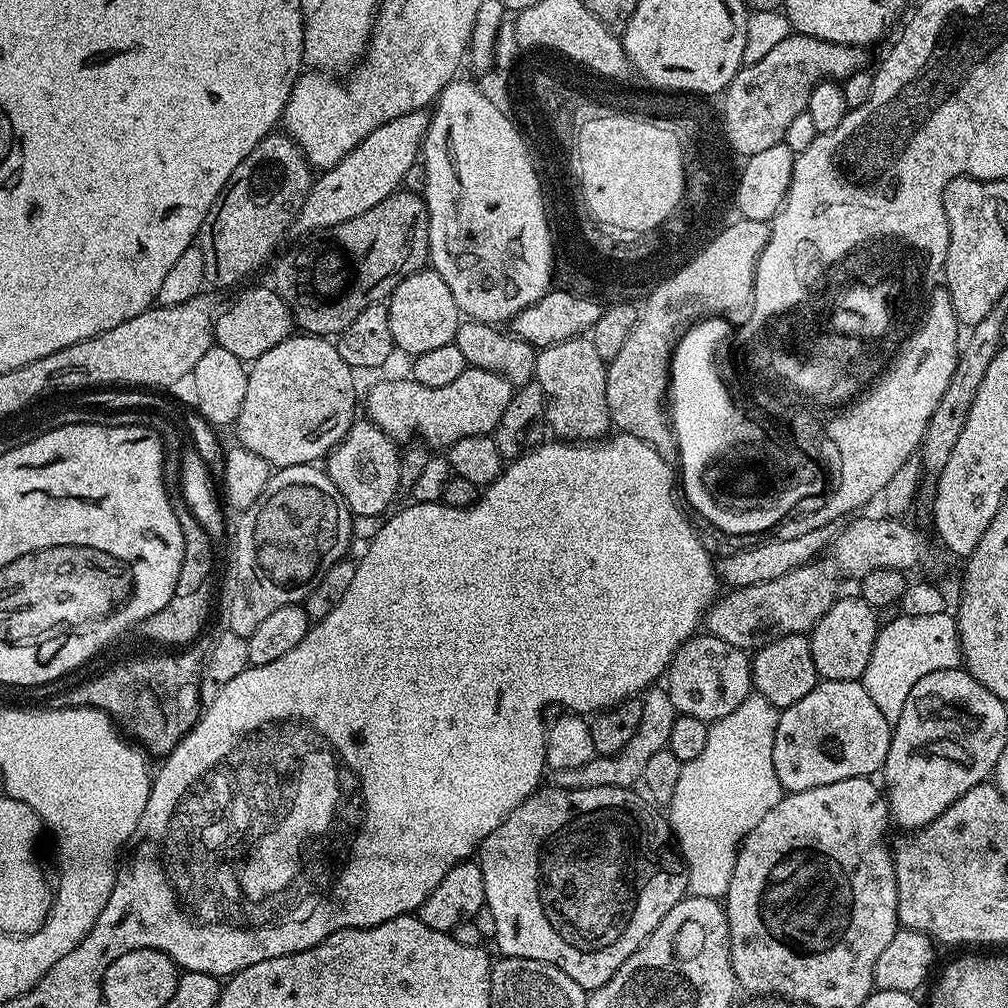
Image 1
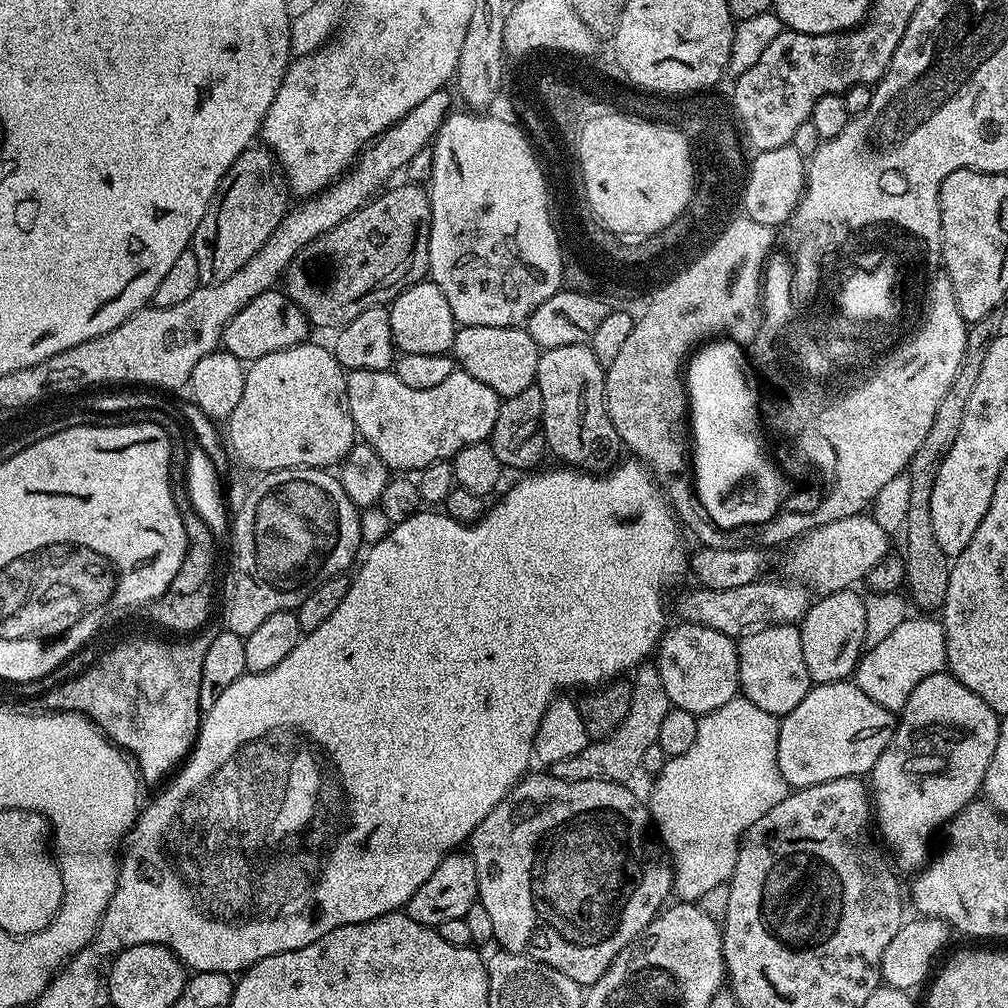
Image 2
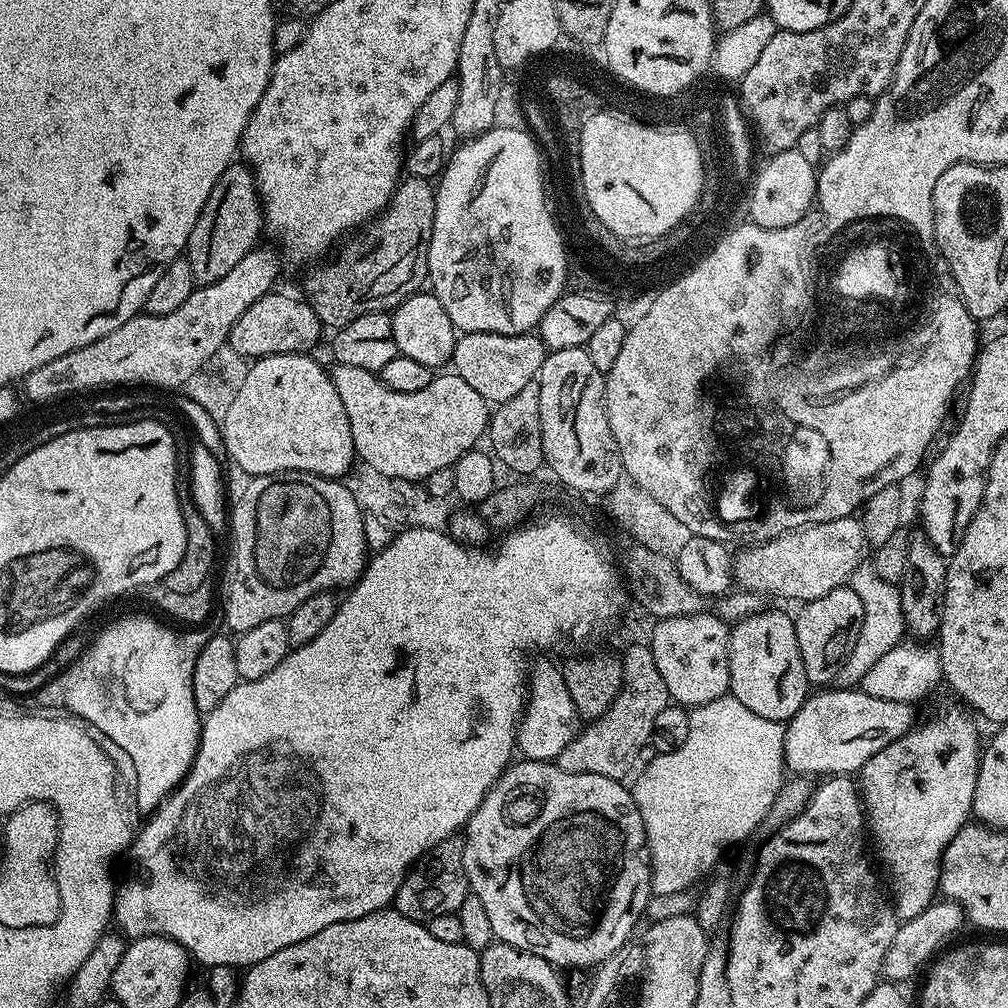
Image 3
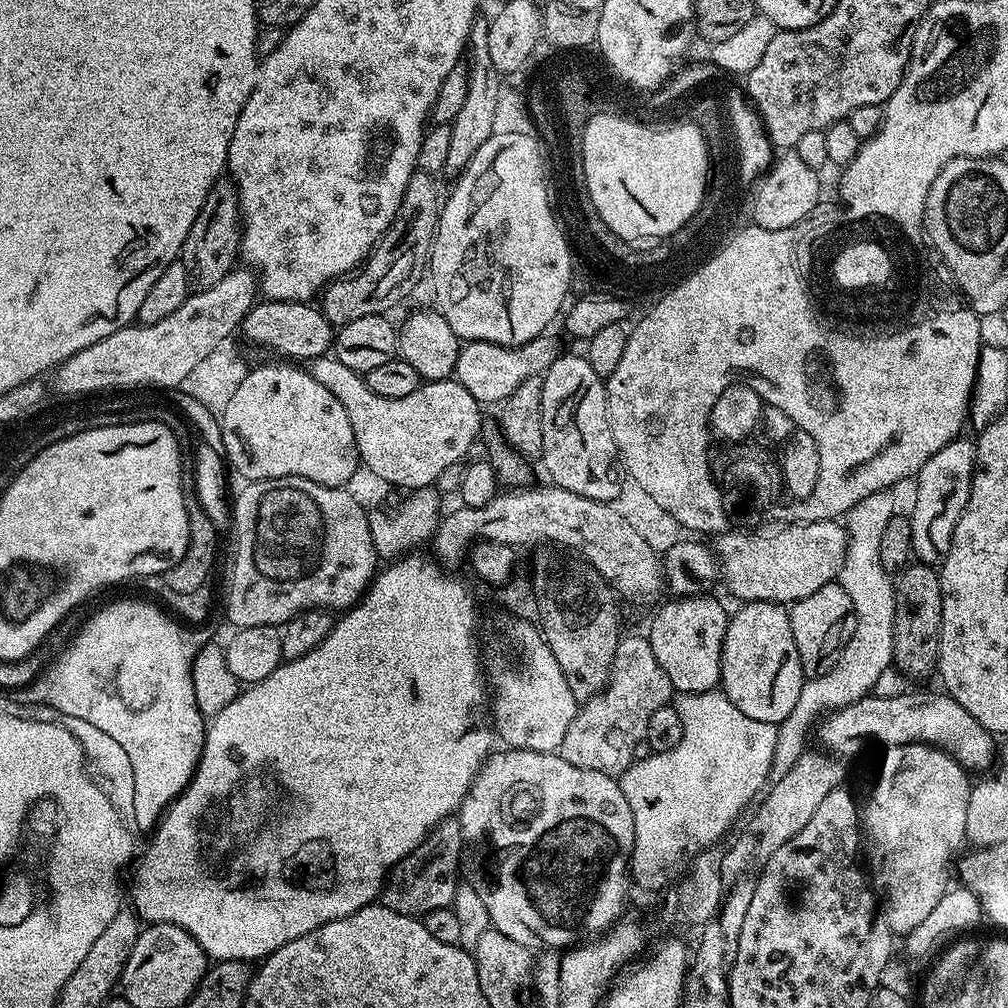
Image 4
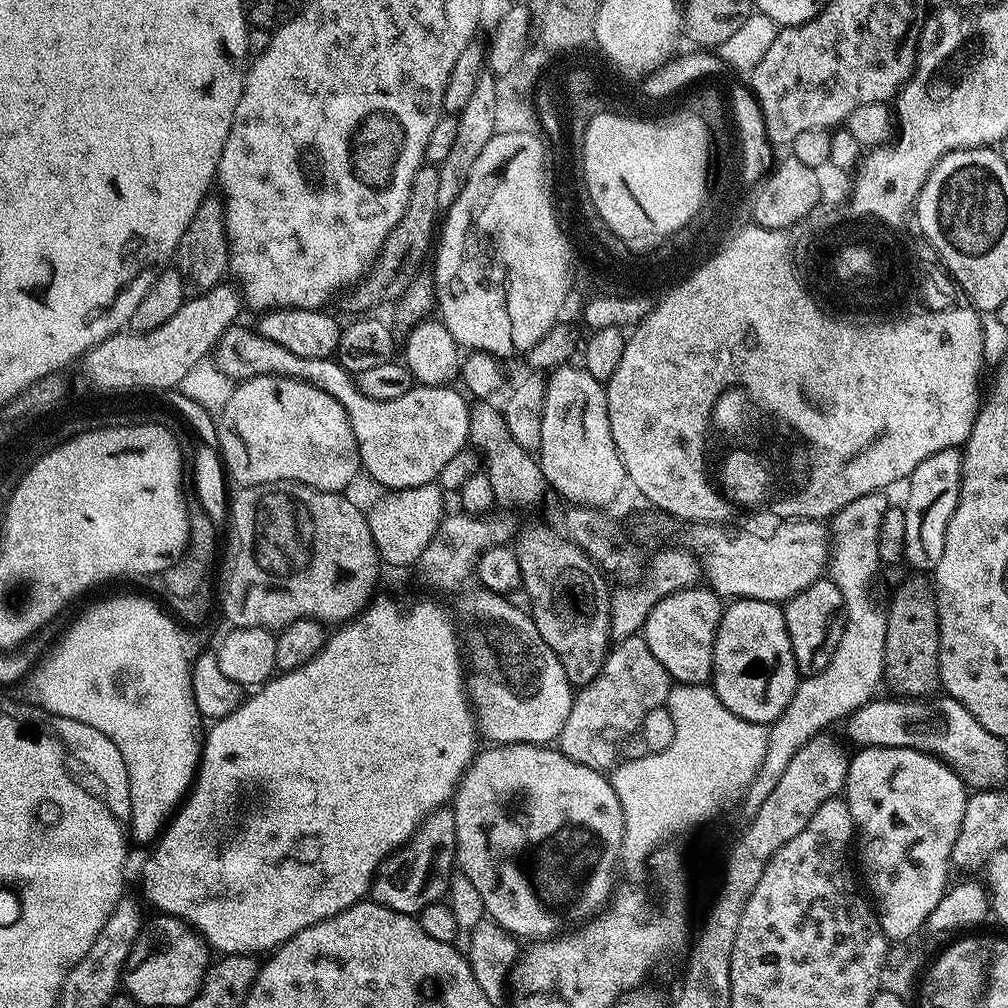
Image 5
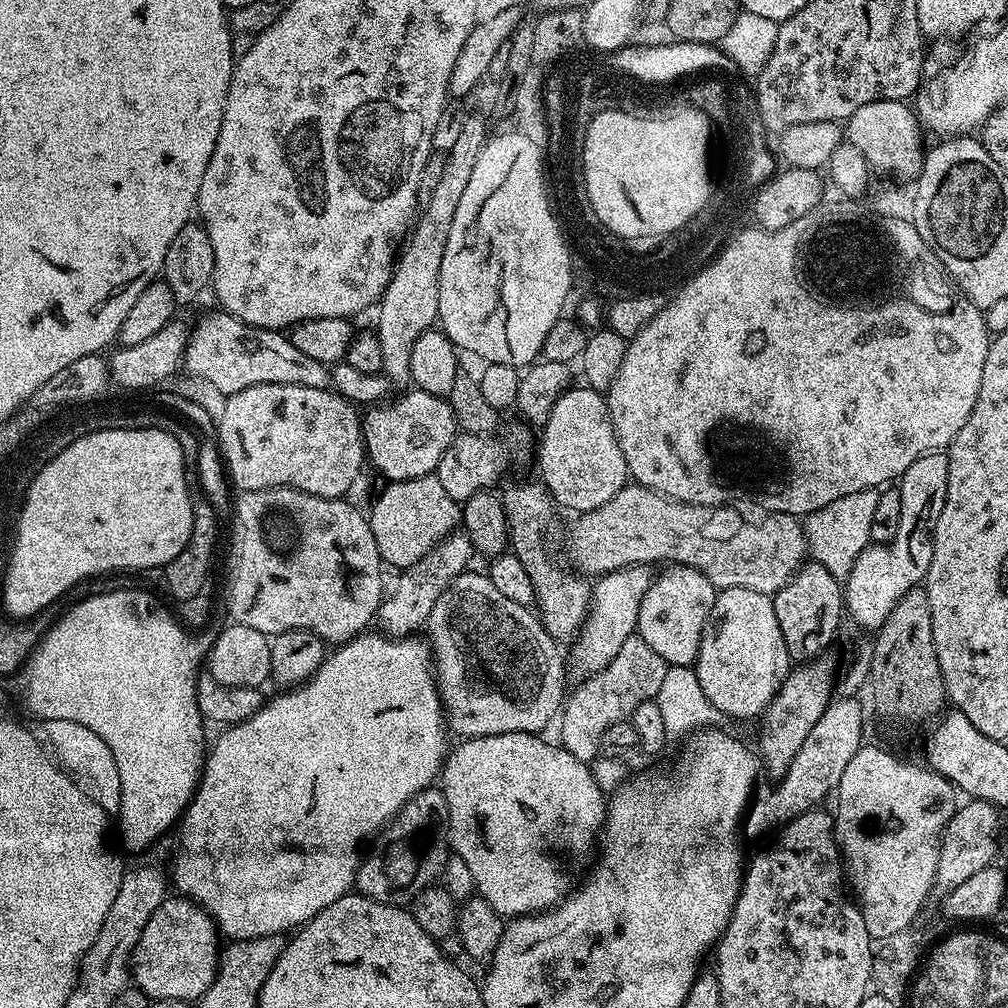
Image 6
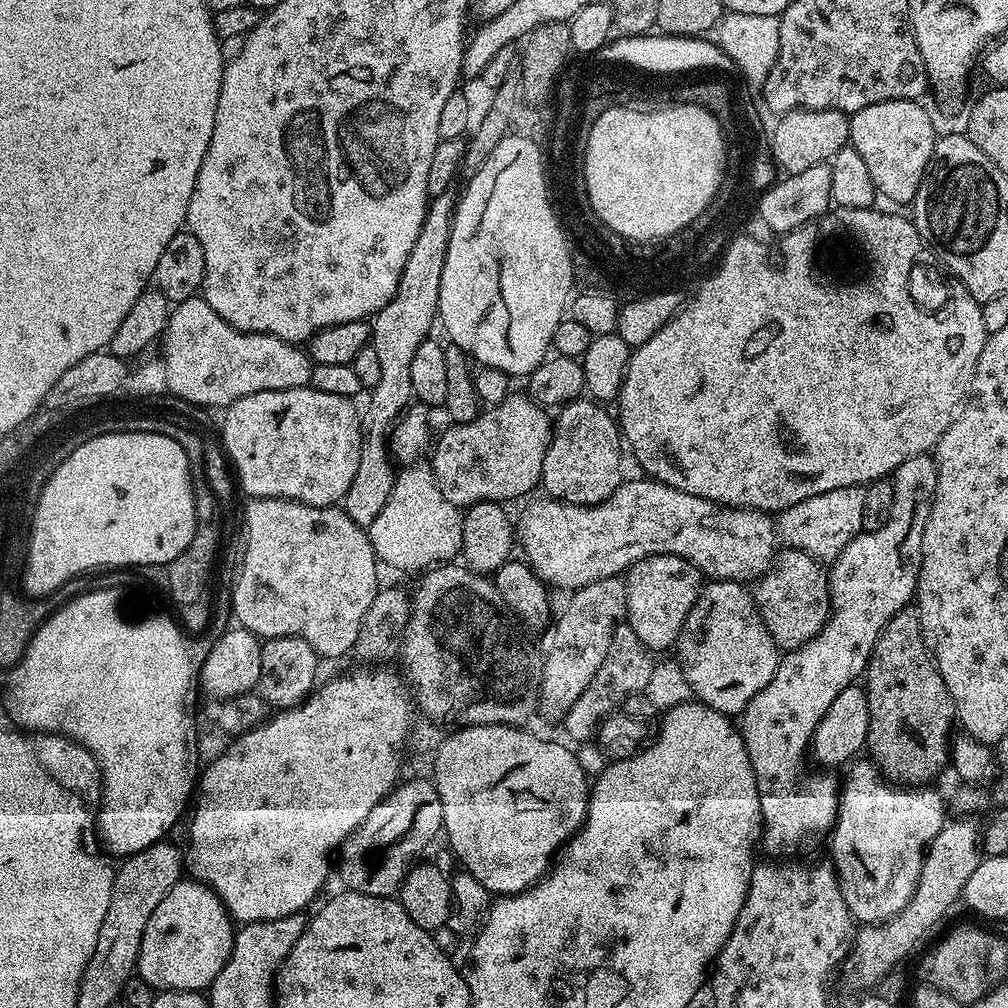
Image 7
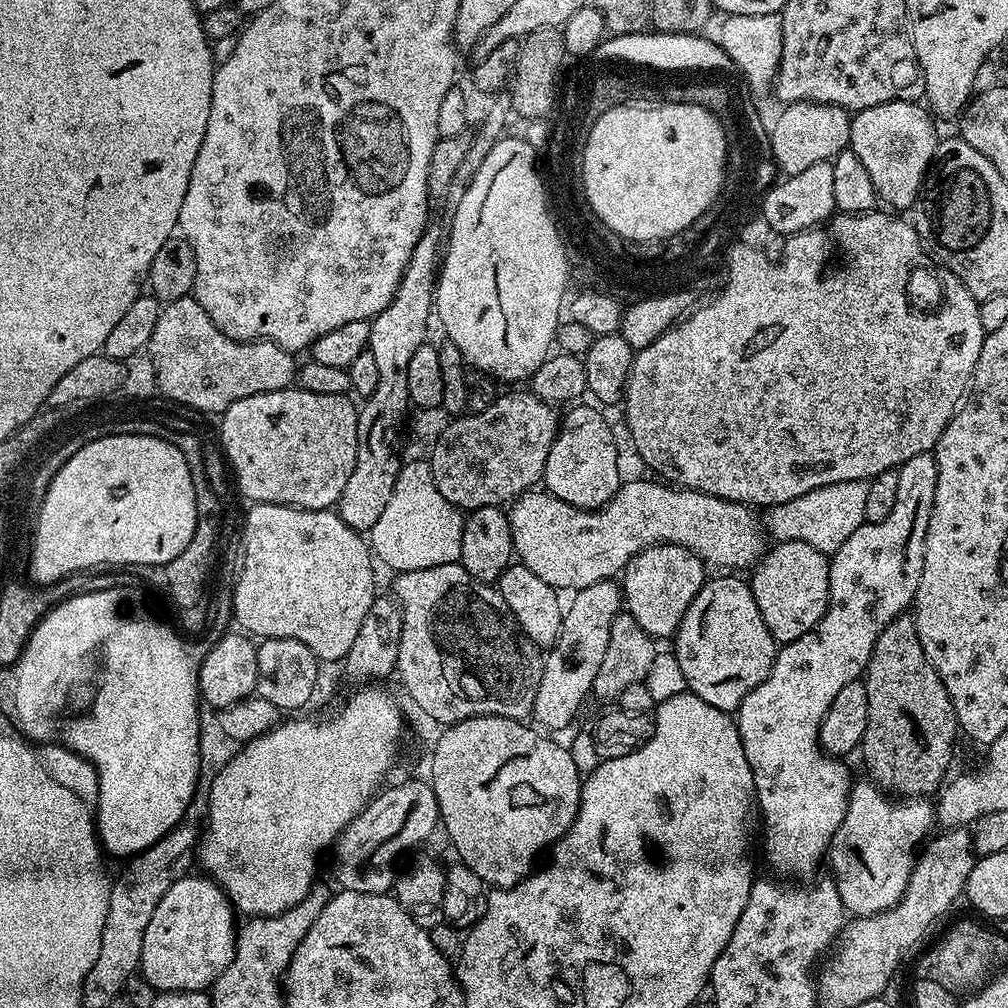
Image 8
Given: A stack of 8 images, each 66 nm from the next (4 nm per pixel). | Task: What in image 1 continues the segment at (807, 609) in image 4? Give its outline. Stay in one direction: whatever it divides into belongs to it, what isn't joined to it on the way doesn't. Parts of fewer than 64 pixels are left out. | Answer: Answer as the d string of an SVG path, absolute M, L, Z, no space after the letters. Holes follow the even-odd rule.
M852 594L841 595L832 603L830 610L818 618L808 636L808 645L820 680L860 680L863 677L876 641L876 616L877 609L870 607L859 595Z

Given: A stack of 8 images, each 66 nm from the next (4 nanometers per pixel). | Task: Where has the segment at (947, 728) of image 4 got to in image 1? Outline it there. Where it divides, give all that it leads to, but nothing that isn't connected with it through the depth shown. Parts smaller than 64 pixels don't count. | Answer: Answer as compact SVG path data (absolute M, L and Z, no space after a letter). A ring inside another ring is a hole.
M820 680L806 698L781 711L772 755L781 789L801 792L842 778L871 777L872 768L883 769L892 730L860 680Z

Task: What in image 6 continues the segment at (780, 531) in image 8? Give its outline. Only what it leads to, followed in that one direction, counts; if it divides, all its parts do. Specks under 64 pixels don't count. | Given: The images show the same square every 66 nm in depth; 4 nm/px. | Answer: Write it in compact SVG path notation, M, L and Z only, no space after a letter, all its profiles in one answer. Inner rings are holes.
M867 488L858 494L846 494L846 498L838 498L838 502L822 506L822 510L808 513L802 527L811 559L826 566L826 570L837 578L847 578L854 562L871 541L870 522L874 522L874 509L878 506L879 497L877 489Z

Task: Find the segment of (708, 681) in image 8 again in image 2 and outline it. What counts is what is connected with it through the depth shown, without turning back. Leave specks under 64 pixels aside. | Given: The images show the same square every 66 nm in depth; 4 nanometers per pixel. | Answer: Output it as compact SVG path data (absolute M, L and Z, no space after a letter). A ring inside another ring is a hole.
M772 624L747 633L739 637L738 651L740 692L766 714L783 718L814 687L810 670L806 670L806 658L802 658L802 638L796 624Z

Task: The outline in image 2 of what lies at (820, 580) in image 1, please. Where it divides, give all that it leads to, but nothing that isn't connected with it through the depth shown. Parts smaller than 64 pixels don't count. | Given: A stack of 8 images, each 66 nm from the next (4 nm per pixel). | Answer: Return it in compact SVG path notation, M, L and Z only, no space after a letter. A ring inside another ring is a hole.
M761 578L746 586L734 586L734 590L696 586L693 592L684 592L677 598L676 612L681 621L710 626L710 630L718 630L733 638L755 632L758 628L768 628L772 624L796 624L803 620L810 603L809 589L799 582L783 584L780 580L768 579Z

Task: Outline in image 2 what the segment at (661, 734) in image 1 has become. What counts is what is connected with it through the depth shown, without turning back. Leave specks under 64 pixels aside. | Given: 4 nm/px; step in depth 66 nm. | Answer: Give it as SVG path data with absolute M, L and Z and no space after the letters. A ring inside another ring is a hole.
M645 662L635 669L632 685L632 701L626 718L613 729L609 736L602 740L592 740L574 758L566 758L562 762L551 765L550 774L554 778L562 778L566 782L586 782L587 780L627 781L632 771L639 769L643 762L643 754L658 738L658 726L662 726L662 718L666 718L669 710L666 698L666 686L662 686L660 669L655 663Z

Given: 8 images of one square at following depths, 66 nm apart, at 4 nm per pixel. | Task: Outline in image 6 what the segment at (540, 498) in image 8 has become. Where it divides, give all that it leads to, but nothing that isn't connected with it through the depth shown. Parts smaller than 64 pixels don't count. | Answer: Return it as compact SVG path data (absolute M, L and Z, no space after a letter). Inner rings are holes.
M629 482L618 490L618 494L614 494L614 498L610 498L610 502L606 502L602 506L598 506L589 512L581 512L573 519L576 521L573 522L572 529L569 530L568 536L566 532L566 556L570 561L571 567L588 578L599 578L608 572L625 568L631 564L646 564L652 566L655 565L655 560L668 560L664 562L685 564L694 570L698 570L702 574L706 574L706 578L710 578L710 582L718 590L722 588L745 588L746 590L758 590L759 592L774 594L782 586L786 586L786 582L799 570L801 564L805 563L806 553L808 552L808 541L804 539L804 529L801 521L797 519L797 517L777 512L767 517L767 528L764 524L751 524L750 521L744 520L743 514L745 514L743 511L737 510L732 506L713 507L707 504L683 504L677 500L669 500L668 497L663 496L661 492L655 492L649 488L643 488L641 484Z

